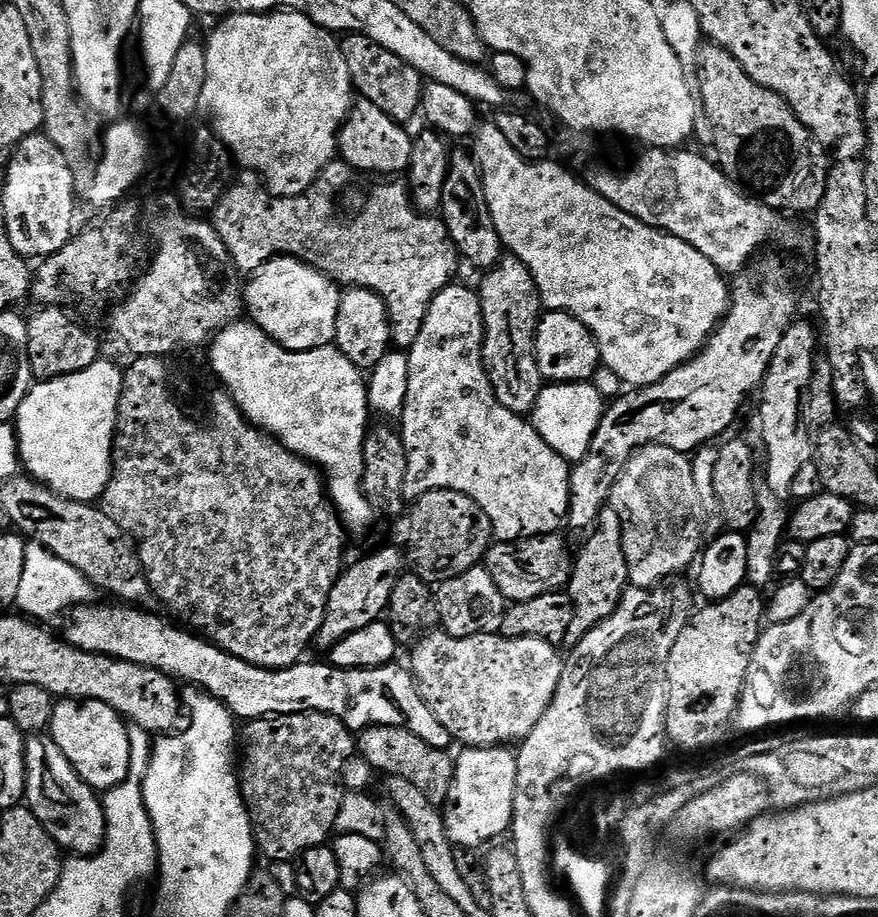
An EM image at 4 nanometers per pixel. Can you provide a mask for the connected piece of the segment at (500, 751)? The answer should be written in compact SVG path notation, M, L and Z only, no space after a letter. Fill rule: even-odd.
M506 746L495 748L469 748L463 749L460 756L457 755L455 776L452 779L451 788L448 791L448 803L444 808L444 825L447 827L448 840L462 850L478 848L482 844L491 843L492 839L500 834L504 835L511 827L513 816L514 794L516 792L517 760L515 753Z

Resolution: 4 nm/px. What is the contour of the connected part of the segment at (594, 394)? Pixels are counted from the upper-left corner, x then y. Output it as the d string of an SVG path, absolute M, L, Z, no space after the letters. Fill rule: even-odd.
M592 382L549 383L541 387L538 402L532 407L530 422L538 434L557 452L563 460L580 461L590 449L591 439L598 429L606 409L606 400L597 385Z

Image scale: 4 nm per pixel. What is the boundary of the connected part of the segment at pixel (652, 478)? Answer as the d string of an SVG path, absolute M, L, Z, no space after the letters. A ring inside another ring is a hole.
M648 444L634 452L613 484L610 506L622 522L631 587L663 585L701 555L706 521L702 494L694 482L691 459L678 450Z

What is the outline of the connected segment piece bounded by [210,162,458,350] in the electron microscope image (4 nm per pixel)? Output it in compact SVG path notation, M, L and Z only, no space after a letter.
M333 162L331 164L328 164L324 167L322 170L322 174L319 176L317 180L314 181L313 184L304 192L303 196L274 196L271 192L268 191L267 188L264 187L263 183L259 179L256 178L248 178L252 180L240 180L237 179L235 183L229 187L228 191L225 192L223 198L218 202L218 206L216 207L215 212L211 213L210 216L210 223L213 228L215 228L216 233L219 234L219 236L222 238L222 242L228 247L228 253L230 254L230 258L232 259L233 264L236 265L236 271L241 274L251 274L256 271L258 271L263 264L266 262L270 262L275 256L297 256L299 260L304 260L307 262L310 266L314 266L319 270L319 272L325 272L331 280L336 281L337 284L341 286L351 286L353 288L369 288L370 290L374 290L379 294L381 298L388 303L388 316L390 319L392 319L392 342L393 345L397 349L400 350L407 350L414 346L414 342L418 338L418 334L422 334L422 322L426 318L426 314L430 310L430 306L432 305L432 299L439 294L440 291L443 290L443 288L449 287L450 281L453 279L451 278L452 275L456 272L456 260L458 261L458 251L456 244L452 241L452 238L450 234L448 233L447 227L445 226L443 219L439 215L436 214L425 214L421 211L419 211L415 204L412 202L412 193L407 185L407 183L401 182L399 184L399 179L396 178L384 178L381 179L379 182L381 184L375 184L375 179L369 178L365 173L357 172L355 168L351 168L349 164L343 163L343 162Z

